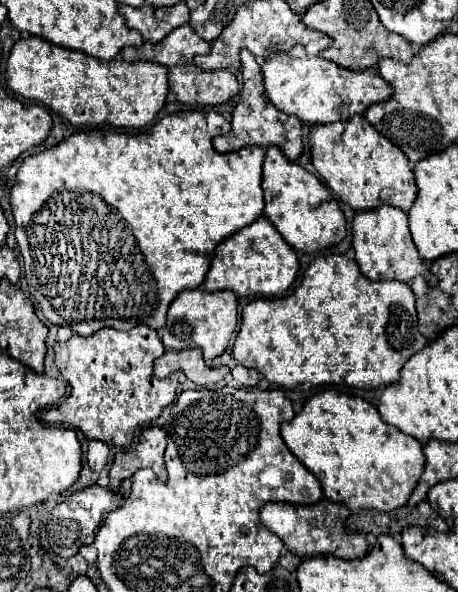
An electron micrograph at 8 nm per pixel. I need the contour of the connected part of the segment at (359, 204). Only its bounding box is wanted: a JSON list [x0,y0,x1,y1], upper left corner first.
[310,116,416,212]

